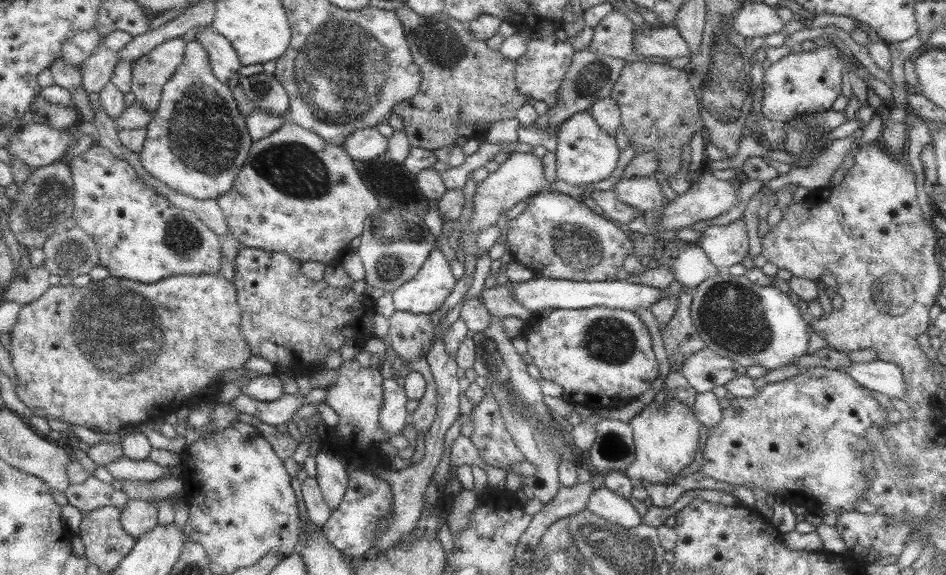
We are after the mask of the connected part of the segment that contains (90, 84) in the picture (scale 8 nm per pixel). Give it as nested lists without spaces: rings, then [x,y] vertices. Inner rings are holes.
[[[104,40],[96,53],[91,55],[81,66],[82,83],[89,94],[100,94],[112,82],[118,62],[118,53],[113,52]]]

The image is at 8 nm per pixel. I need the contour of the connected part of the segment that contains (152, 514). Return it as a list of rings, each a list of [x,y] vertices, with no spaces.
[[[128,499],[127,506],[122,510],[121,524],[129,536],[137,538],[141,533],[149,532],[156,522],[156,506],[149,501]]]

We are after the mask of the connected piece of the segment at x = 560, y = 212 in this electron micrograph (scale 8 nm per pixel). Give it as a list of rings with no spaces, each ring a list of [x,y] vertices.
[[[551,190],[529,197],[524,211],[507,219],[504,244],[514,262],[525,266],[537,277],[551,280],[612,281],[616,279],[615,269],[623,265],[625,257],[634,255],[633,242],[627,239],[625,233],[612,220],[604,219],[583,203]]]

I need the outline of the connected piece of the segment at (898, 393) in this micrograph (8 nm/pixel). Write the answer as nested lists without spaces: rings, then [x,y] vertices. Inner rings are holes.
[[[879,359],[859,363],[853,361],[849,367],[841,371],[868,391],[879,393],[889,399],[902,399],[908,391],[908,384],[901,369],[892,362]]]

